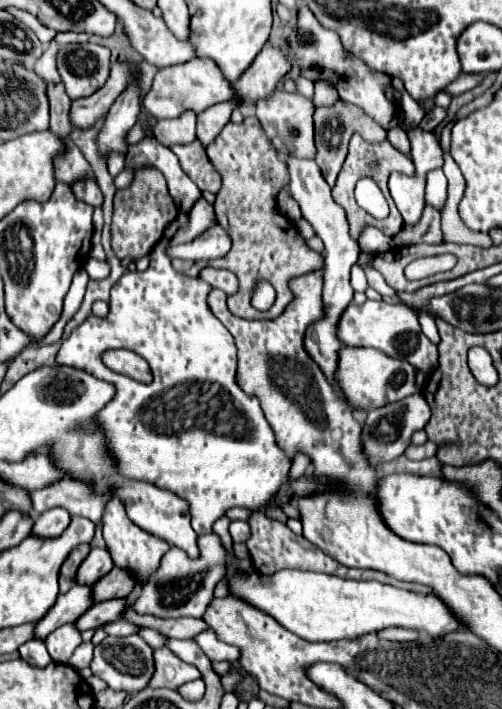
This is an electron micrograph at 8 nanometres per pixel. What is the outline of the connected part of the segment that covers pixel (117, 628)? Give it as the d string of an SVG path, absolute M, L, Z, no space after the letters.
M117 620L117 622L111 622L103 628L109 636L129 636L129 634L135 634L137 628L135 624L131 624L129 620Z

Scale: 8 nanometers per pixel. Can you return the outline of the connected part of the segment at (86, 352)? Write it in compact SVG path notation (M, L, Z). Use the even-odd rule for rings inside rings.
M161 238L159 244L153 248L151 252L151 264L145 272L127 272L119 278L119 282L113 286L111 290L111 304L109 304L109 314L99 318L99 316L89 316L81 326L77 326L71 336L67 340L63 340L59 352L57 352L57 364L63 364L63 366L71 366L71 368L79 368L83 372L91 372L91 376L99 378L99 380L107 380L115 386L115 396L99 410L99 416L95 416L95 422L99 424L99 430L103 430L103 436L107 436L107 452L109 456L115 460L117 468L119 468L119 474L121 476L127 476L131 480L147 480L159 488L167 488L171 492L175 492L177 496L183 496L183 500L189 502L189 508L191 508L191 526L193 530L203 536L203 534L211 534L213 530L213 522L217 518L221 518L229 508L235 508L235 506L241 506L241 508L251 508L251 510L257 510L261 506L265 506L271 498L275 498L277 490L281 488L281 484L287 480L287 474L289 474L289 468L291 468L291 462L289 458L281 452L281 448L275 444L275 436L273 436L273 430L269 428L265 416L263 416L263 410L261 406L249 396L245 394L237 382L235 382L235 370L237 370L237 350L235 350L235 344L233 344L233 336L227 332L227 328L213 316L213 312L207 308L207 294L211 290L211 286L207 282L203 282L201 278L189 278L177 270L173 270L171 266L171 260L167 258L165 250L169 246L169 240L167 238ZM111 348L129 348L137 354L141 354L149 366L151 366L151 372L153 372L153 382L151 384L141 384L137 380L131 380L129 376L123 376L123 374L117 374L109 368L103 366L101 362L101 354L105 350L111 350Z

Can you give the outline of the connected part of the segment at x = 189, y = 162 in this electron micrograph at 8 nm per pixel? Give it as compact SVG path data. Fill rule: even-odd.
M195 138L191 144L183 146L171 146L171 152L181 160L183 172L201 188L207 192L217 194L221 188L221 176L213 168L211 160L205 154L203 144Z

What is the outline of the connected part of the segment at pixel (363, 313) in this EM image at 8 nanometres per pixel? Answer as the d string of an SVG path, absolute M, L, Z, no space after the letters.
M367 300L361 306L351 304L339 320L337 336L347 346L371 346L385 352L391 358L407 360L415 368L432 372L438 367L438 350L437 346L421 332L419 310L421 310L419 306L407 306L401 302L387 304L383 300L381 302Z

